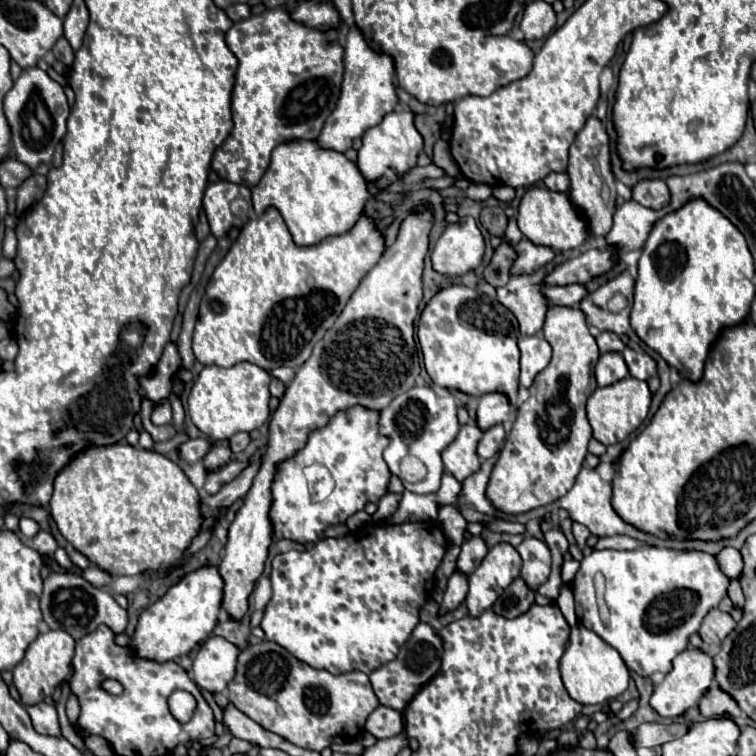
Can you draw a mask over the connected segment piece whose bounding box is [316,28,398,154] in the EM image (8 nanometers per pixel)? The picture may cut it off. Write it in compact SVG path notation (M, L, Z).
M354 28L348 32L346 44L344 44L344 80L342 80L340 98L332 114L326 118L324 128L320 136L316 138L316 144L320 148L328 148L328 150L336 150L344 154L352 146L354 138L362 136L368 128L380 124L380 120L388 112L392 112L396 104L398 104L398 96L394 86L392 58L370 50L364 38L360 36L360 30Z

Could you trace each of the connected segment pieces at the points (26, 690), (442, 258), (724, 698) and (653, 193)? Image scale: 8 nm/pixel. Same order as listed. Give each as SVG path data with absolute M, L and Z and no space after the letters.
M50 630L46 634L40 634L26 650L24 660L12 670L14 672L14 686L20 692L20 702L24 706L40 704L46 696L52 696L56 686L68 676L70 672L70 662L74 656L74 640L68 636L68 632L60 630Z
M474 218L450 224L432 252L432 266L440 274L462 276L480 266L484 258L484 236Z
M716 682L708 688L708 692L698 702L698 710L704 718L736 718L740 716L740 708L736 708L736 702L716 688Z
M642 180L634 186L632 198L652 210L662 210L670 204L670 190L662 180Z

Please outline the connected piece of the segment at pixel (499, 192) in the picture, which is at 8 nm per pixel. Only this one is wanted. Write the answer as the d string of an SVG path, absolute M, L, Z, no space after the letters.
M496 186L492 190L492 196L496 200L500 200L500 202L508 202L510 204L514 200L514 188L510 188L510 186Z

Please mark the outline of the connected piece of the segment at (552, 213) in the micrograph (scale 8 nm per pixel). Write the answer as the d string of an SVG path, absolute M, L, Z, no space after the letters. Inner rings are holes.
M532 186L520 200L518 214L516 214L518 230L524 238L528 238L536 246L548 246L554 252L558 250L574 250L588 240L586 220L582 220L572 206L568 194L564 192L548 192L544 186Z

